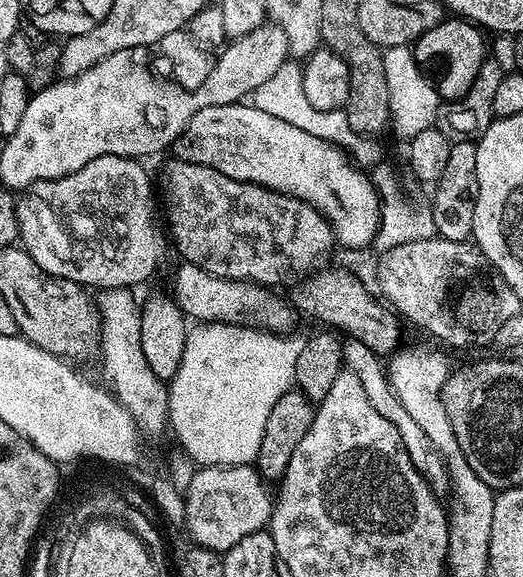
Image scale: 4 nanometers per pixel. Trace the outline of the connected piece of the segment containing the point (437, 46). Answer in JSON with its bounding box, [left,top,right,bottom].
[413,17,488,102]

